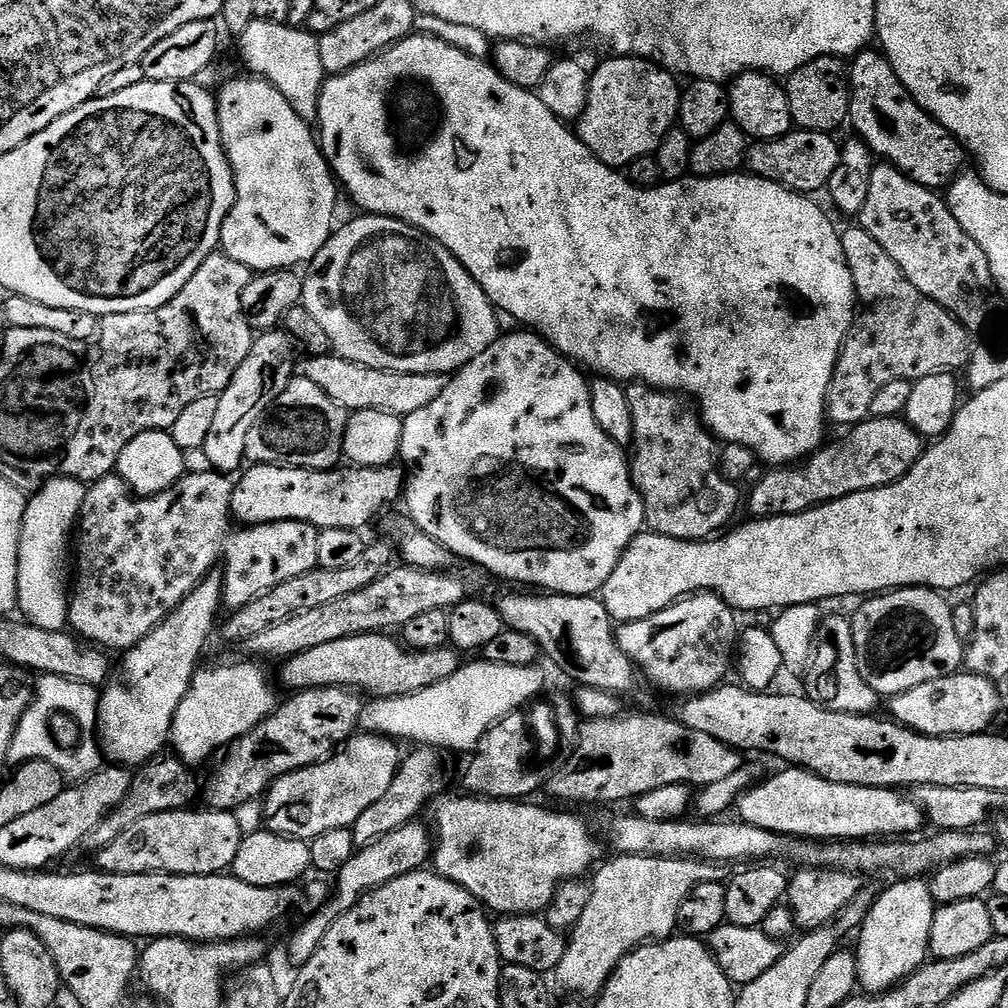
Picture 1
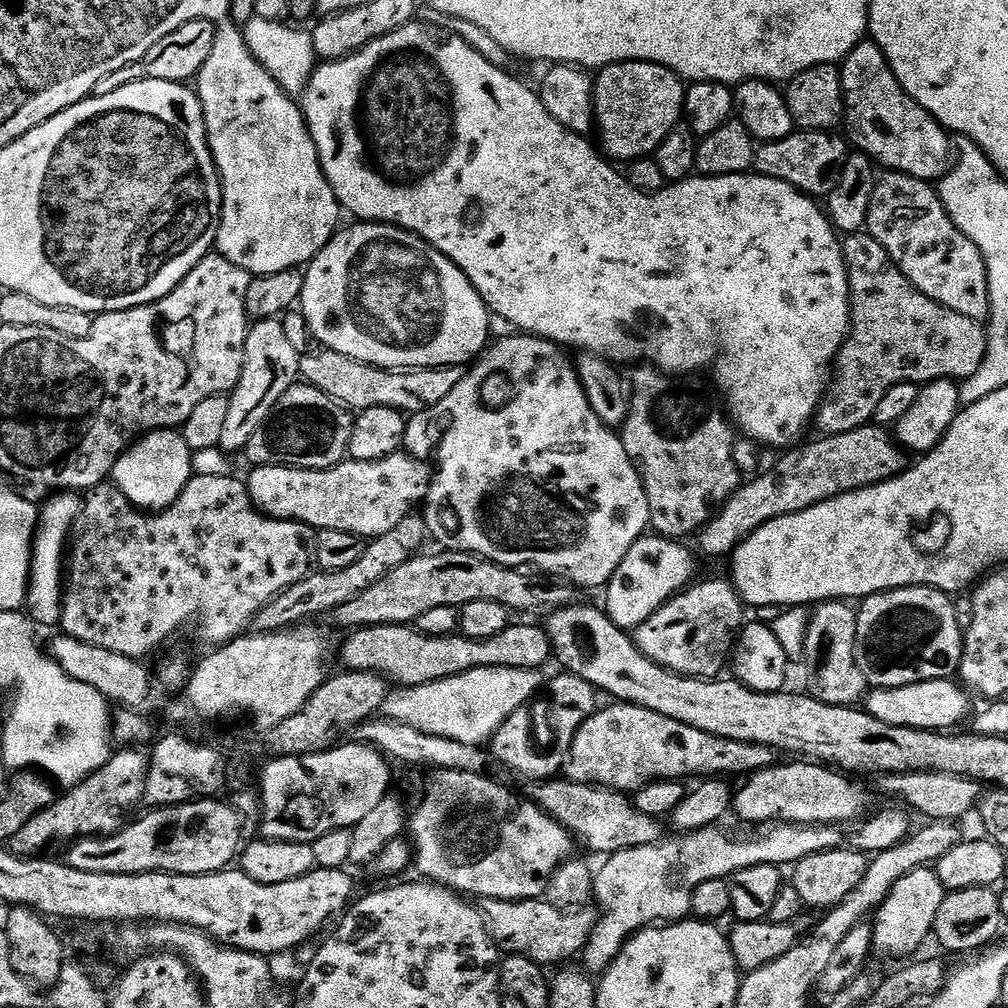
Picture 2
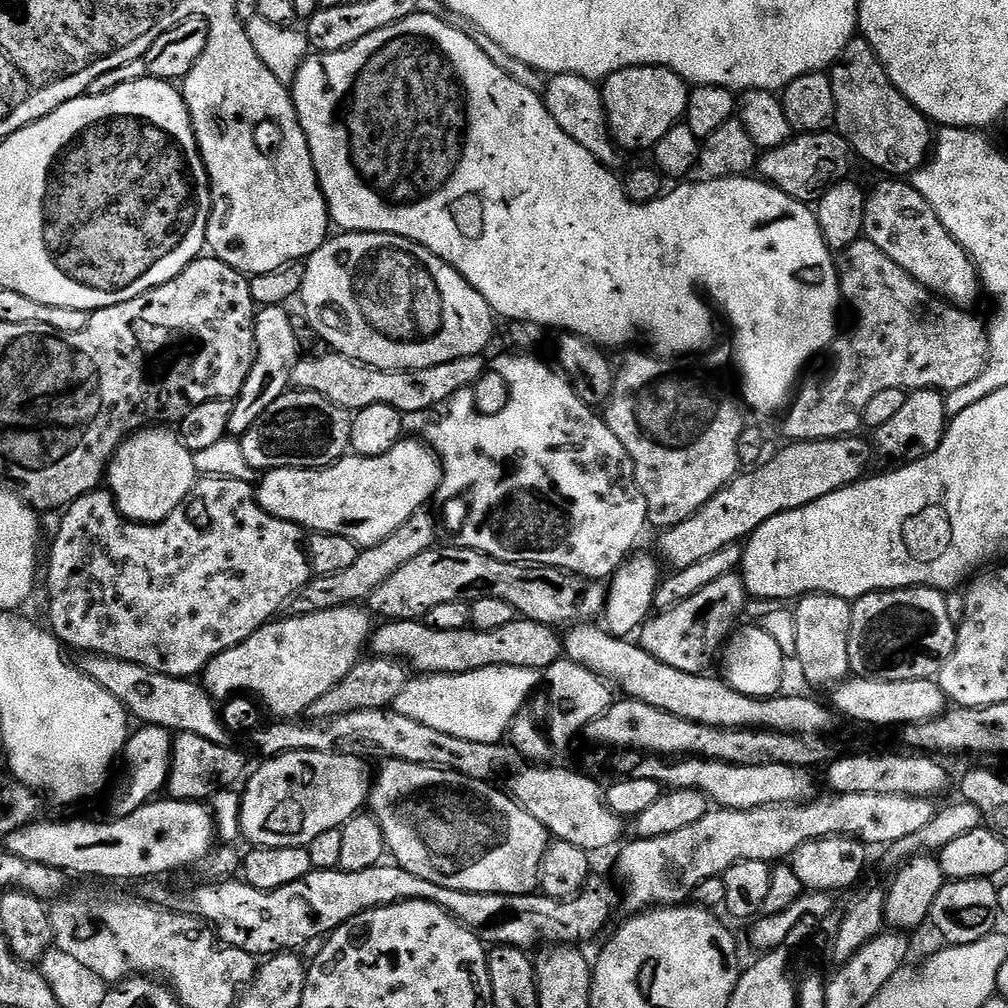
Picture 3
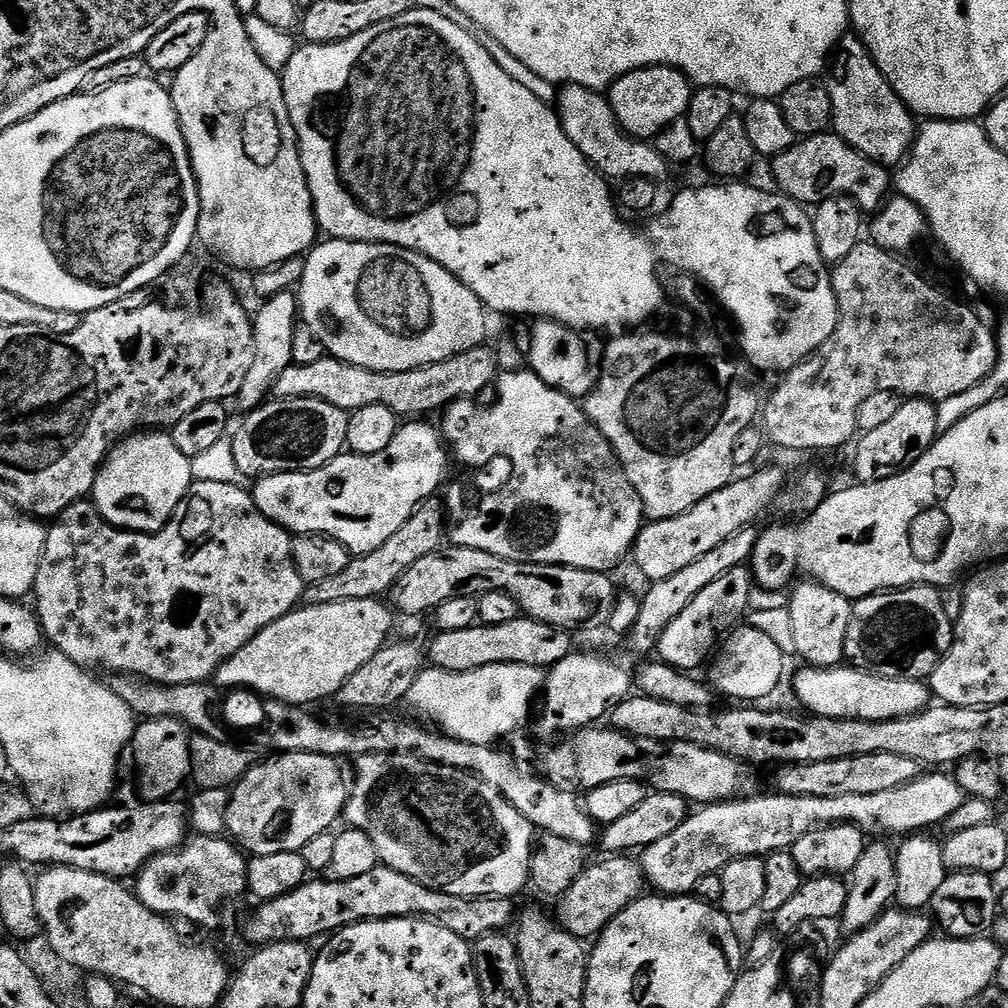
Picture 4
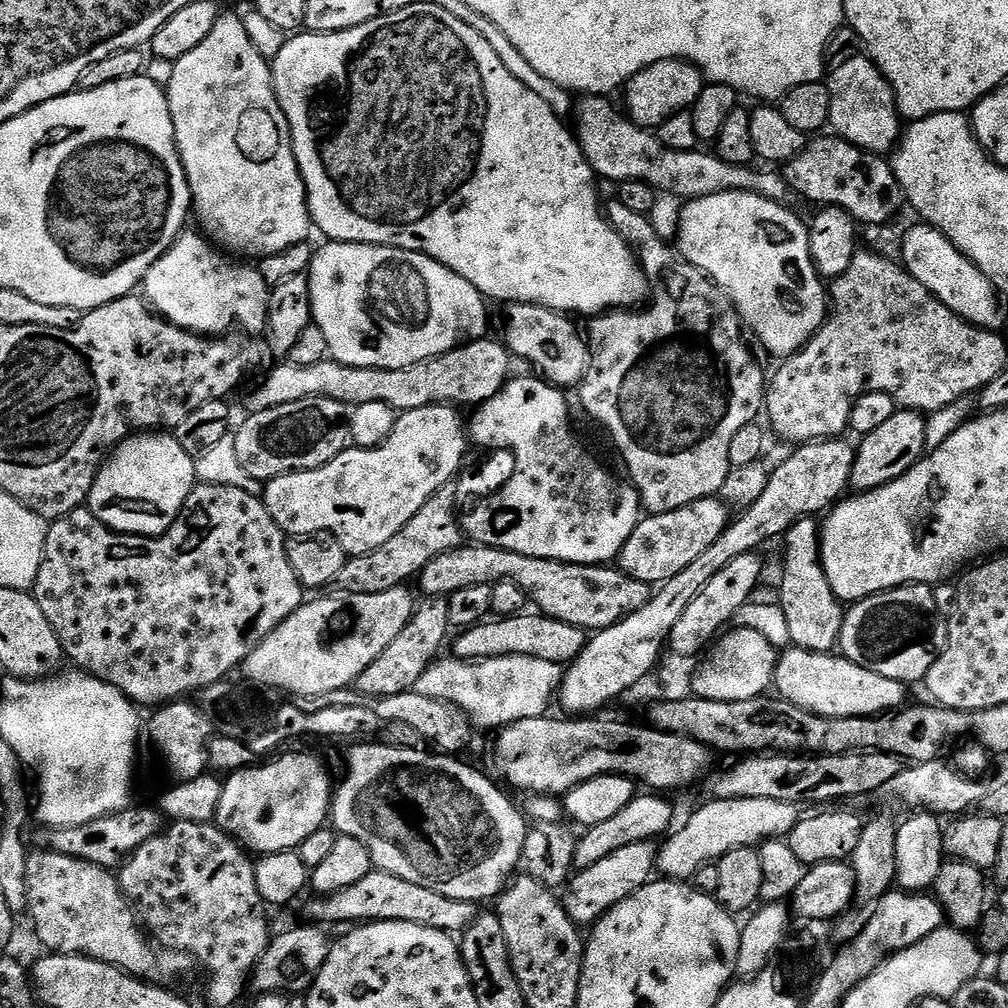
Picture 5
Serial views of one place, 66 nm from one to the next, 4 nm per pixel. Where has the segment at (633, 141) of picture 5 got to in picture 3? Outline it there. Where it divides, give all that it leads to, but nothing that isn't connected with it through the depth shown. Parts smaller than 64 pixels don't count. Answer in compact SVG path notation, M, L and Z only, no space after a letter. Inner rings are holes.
M578 74L548 76L542 95L546 110L554 114L554 122L558 122L558 126L562 126L562 130L566 130L566 134L570 134L574 142L578 142L578 146L590 150L590 154L594 154L594 158L598 158L598 162L602 162L607 168L617 167L616 163L619 162L622 152L608 128L604 93L598 87L597 81L587 80Z

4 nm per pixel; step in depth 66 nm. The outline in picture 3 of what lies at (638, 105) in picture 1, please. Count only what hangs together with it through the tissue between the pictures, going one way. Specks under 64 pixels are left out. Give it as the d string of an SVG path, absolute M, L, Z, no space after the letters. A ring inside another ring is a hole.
M652 64L610 74L602 82L602 91L612 139L621 149L629 148L632 152L655 149L662 134L666 134L670 126L681 123L688 110L690 88L686 81L668 68L656 68Z

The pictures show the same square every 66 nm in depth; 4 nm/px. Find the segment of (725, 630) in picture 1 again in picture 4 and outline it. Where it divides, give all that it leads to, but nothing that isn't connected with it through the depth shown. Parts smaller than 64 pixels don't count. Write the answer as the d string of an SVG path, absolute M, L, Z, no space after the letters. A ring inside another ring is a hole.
M747 567L730 570L730 574L718 578L718 582L710 582L710 586L706 586L706 590L702 590L702 594L698 594L698 598L694 598L694 602L690 602L682 614L678 614L678 618L674 618L666 630L662 630L658 645L659 659L677 670L696 670L692 668L698 667L708 655L713 655L717 647L716 631L719 628L731 629L737 623L735 620L744 611L749 611L748 599L752 596L752 588L754 577Z

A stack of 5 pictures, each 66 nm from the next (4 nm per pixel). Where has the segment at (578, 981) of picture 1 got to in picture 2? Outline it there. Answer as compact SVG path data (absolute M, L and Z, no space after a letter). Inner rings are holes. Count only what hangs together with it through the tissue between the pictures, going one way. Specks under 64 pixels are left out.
M899 807L896 808L884 808L881 812L874 813L869 820L853 819L845 828L839 823L773 822L753 831L756 832L753 836L740 837L723 832L720 826L713 826L673 835L673 840L665 838L650 846L611 853L605 859L608 861L594 872L592 891L594 904L599 912L596 925L584 946L583 967L592 974L603 973L629 937L661 922L685 919L692 911L694 890L698 890L698 886L702 886L702 882L707 880L728 880L738 870L746 870L750 866L791 866L810 854L839 848L845 841L865 854L890 850L910 834L907 818L899 812ZM844 836L848 840L844 840Z

